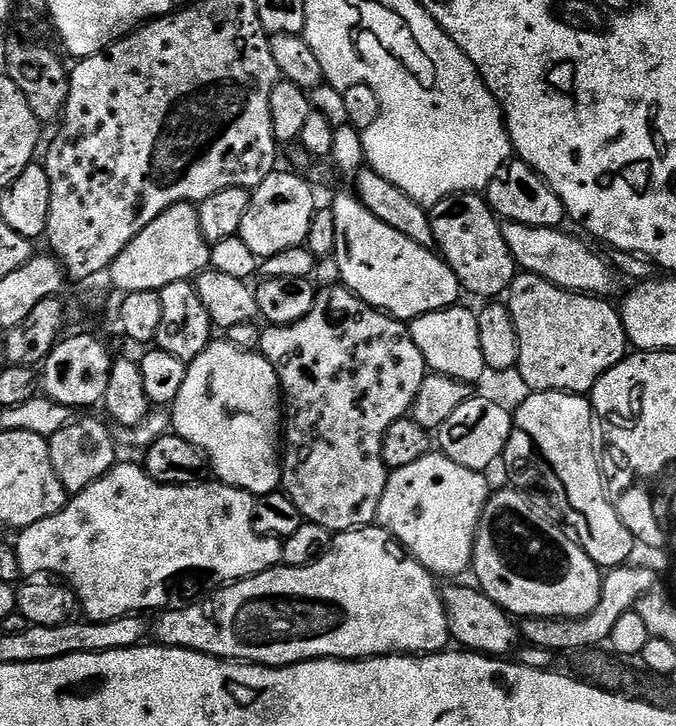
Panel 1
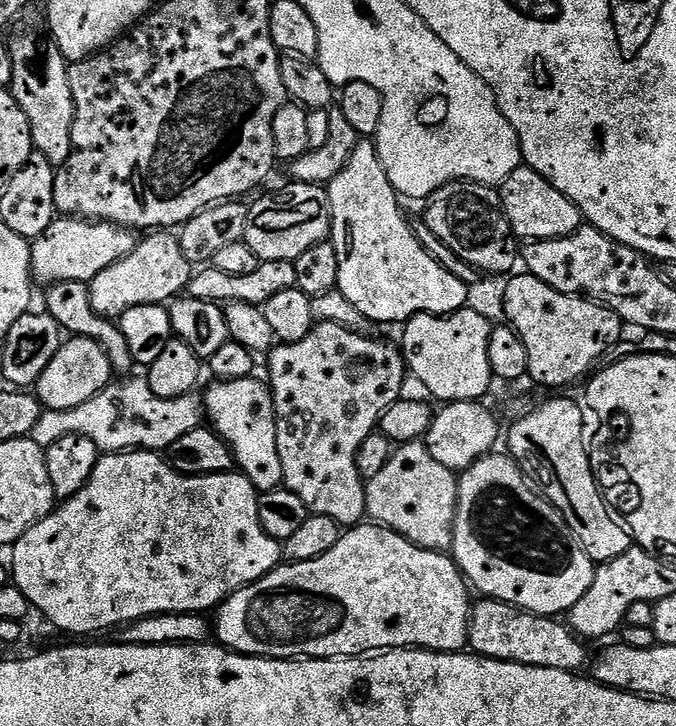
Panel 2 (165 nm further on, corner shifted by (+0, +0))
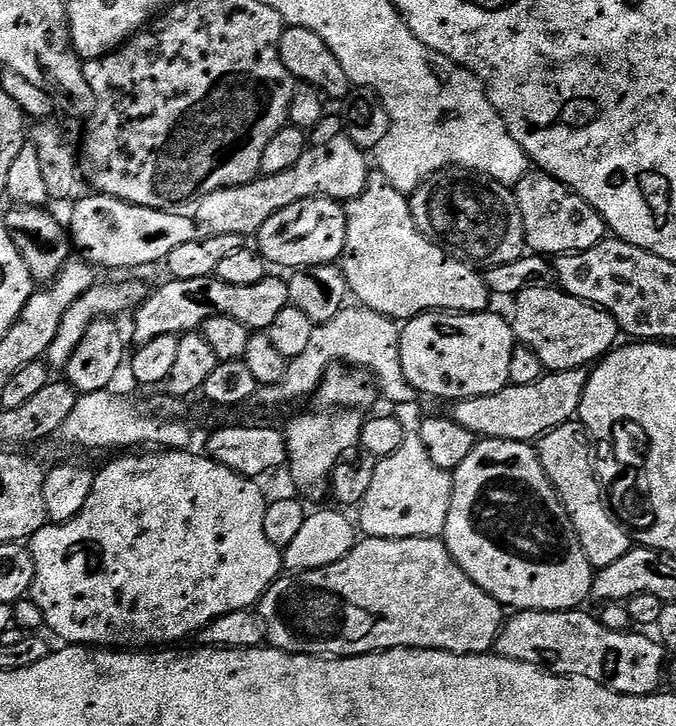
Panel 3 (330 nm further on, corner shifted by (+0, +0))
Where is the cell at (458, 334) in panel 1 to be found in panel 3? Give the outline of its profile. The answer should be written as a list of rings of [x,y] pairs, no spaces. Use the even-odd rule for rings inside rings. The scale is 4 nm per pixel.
[[[492,310],[486,312],[423,312],[422,315],[413,316],[411,320],[407,321],[400,329],[401,360],[403,373],[409,379],[410,385],[424,396],[437,396],[438,399],[450,400],[449,402],[478,398],[480,395],[496,394],[507,387],[509,385],[508,379],[510,378],[510,357],[518,347],[518,341],[516,333],[512,330],[511,323],[505,317],[503,320],[502,317],[495,316],[494,312]]]

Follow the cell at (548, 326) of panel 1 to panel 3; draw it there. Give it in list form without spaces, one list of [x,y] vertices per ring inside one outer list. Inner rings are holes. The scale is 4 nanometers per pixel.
[[[559,286],[527,288],[514,297],[513,304],[516,305],[512,308],[510,323],[513,332],[516,333],[517,341],[523,347],[534,350],[534,354],[538,354],[538,358],[549,373],[588,368],[617,347],[616,336],[621,335],[621,330],[611,312],[605,312],[604,309],[598,308],[594,304],[588,304],[585,300],[574,298]]]

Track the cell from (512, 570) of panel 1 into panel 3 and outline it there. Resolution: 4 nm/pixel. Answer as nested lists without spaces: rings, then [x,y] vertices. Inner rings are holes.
[[[481,439],[470,450],[470,455],[462,466],[458,466],[452,477],[452,501],[450,502],[450,514],[446,518],[446,526],[442,537],[448,546],[448,552],[456,559],[456,564],[467,576],[486,594],[490,594],[497,602],[504,605],[508,610],[523,610],[525,612],[570,612],[581,607],[580,604],[586,601],[592,594],[592,577],[594,569],[592,563],[586,558],[586,554],[580,545],[580,539],[576,536],[576,531],[572,528],[570,518],[566,514],[560,496],[556,488],[550,482],[546,470],[542,470],[539,451],[531,443],[512,440]]]

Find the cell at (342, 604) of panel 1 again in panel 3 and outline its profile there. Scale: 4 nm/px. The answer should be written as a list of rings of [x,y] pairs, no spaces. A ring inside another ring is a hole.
[[[440,538],[361,539],[338,562],[325,568],[281,575],[258,605],[267,643],[283,652],[339,658],[385,652],[387,648],[433,648],[459,656],[483,656],[496,647],[506,609],[458,567]]]

